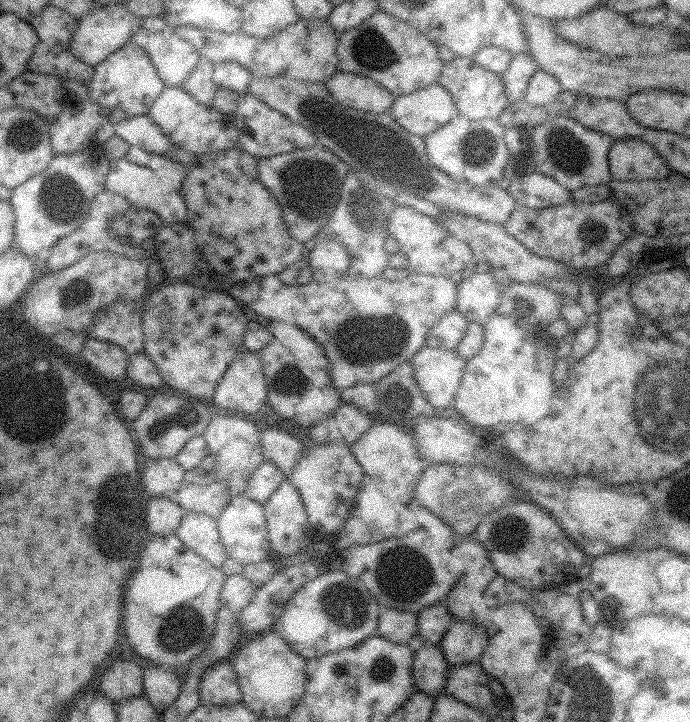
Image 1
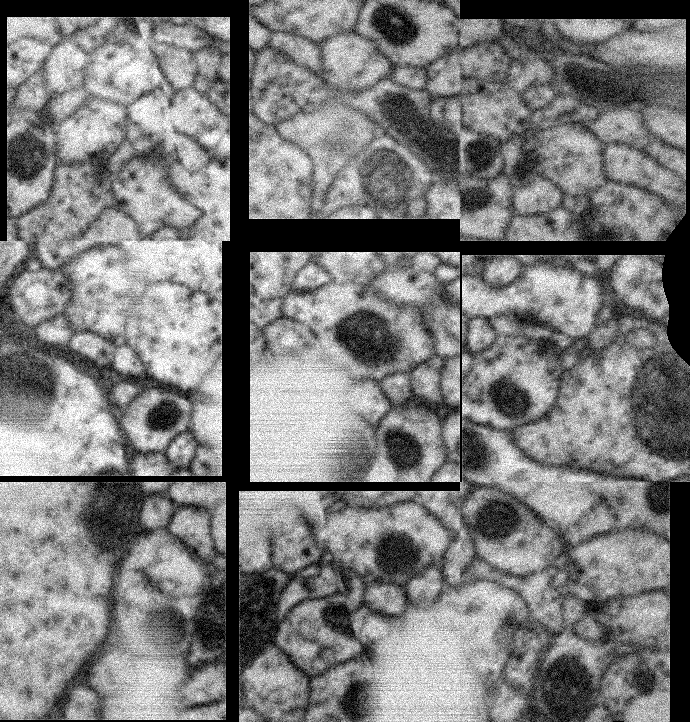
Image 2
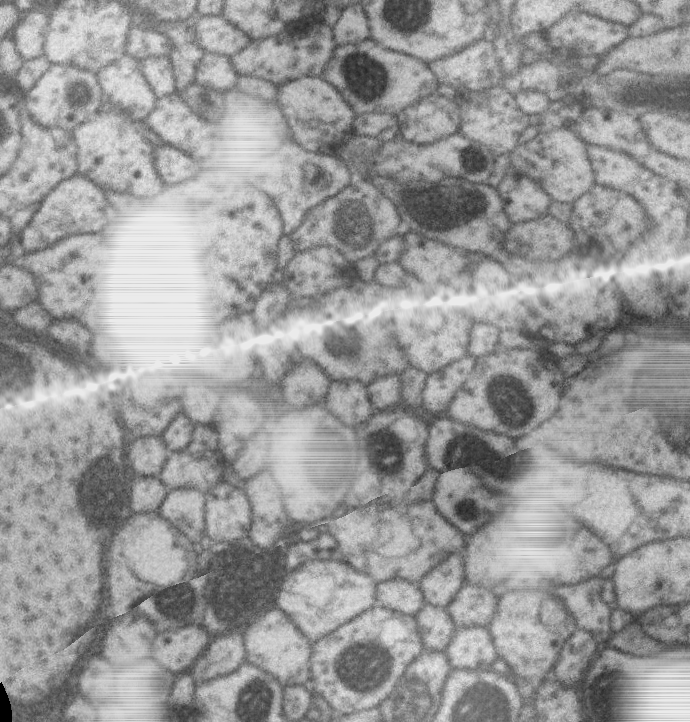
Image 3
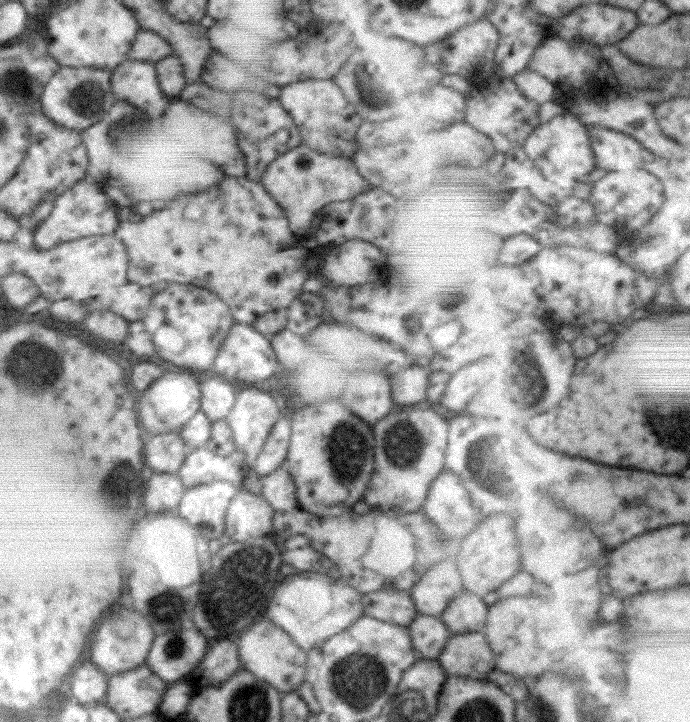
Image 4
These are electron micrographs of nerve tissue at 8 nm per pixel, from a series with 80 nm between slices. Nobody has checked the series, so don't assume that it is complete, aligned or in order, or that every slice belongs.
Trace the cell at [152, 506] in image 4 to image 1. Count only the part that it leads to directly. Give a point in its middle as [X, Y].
[162, 516]

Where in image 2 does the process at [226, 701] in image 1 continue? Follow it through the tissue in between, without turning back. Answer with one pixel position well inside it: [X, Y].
[207, 684]

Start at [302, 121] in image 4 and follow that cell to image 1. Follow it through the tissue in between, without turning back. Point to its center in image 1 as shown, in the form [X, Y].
[350, 90]

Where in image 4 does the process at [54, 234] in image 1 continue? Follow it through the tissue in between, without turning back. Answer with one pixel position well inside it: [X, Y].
[55, 160]

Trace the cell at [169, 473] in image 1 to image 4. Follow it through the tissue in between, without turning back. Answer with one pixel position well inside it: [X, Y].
[165, 455]

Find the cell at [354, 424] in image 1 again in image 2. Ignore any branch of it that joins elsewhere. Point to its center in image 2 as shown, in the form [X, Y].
[365, 399]

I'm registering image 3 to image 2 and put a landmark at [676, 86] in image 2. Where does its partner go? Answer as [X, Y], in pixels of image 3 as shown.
[667, 93]

